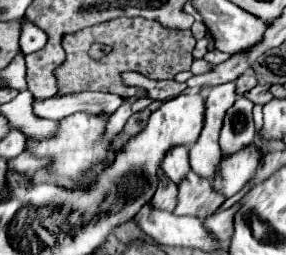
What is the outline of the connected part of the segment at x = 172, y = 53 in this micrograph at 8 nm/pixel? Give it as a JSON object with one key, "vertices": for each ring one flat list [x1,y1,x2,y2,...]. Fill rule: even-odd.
{"vertices":[[120,17,94,27,86,27,74,35,64,37,62,47,66,51,66,59,60,67,56,67,54,77,58,81,58,93,82,93,82,91,104,91,126,97,146,97,146,89,128,87,122,81,122,73,138,71,148,79,174,79,176,73,188,71,192,65,192,49,196,39,190,31,178,31,162,27,158,21,142,19,142,17],[92,43,110,45,112,51,102,59,88,57,88,49]]}

